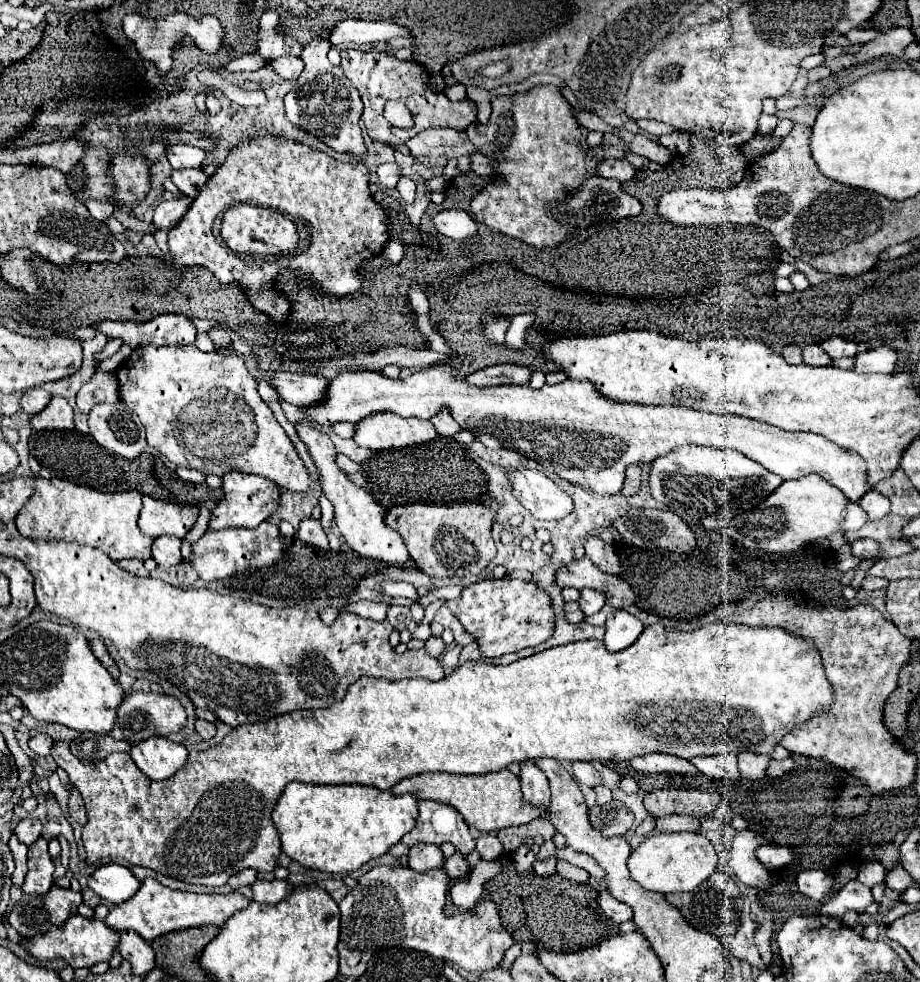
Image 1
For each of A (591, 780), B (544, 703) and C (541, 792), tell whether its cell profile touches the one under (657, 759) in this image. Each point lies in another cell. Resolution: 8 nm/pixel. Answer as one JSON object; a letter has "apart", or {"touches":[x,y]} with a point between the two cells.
{"A":"apart","B":{"touches":[659,752]},"C":"apart"}

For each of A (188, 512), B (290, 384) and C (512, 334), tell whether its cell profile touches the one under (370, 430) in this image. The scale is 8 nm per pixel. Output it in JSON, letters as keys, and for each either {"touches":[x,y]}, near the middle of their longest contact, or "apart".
{"A":"apart","B":"apart","C":"apart"}

